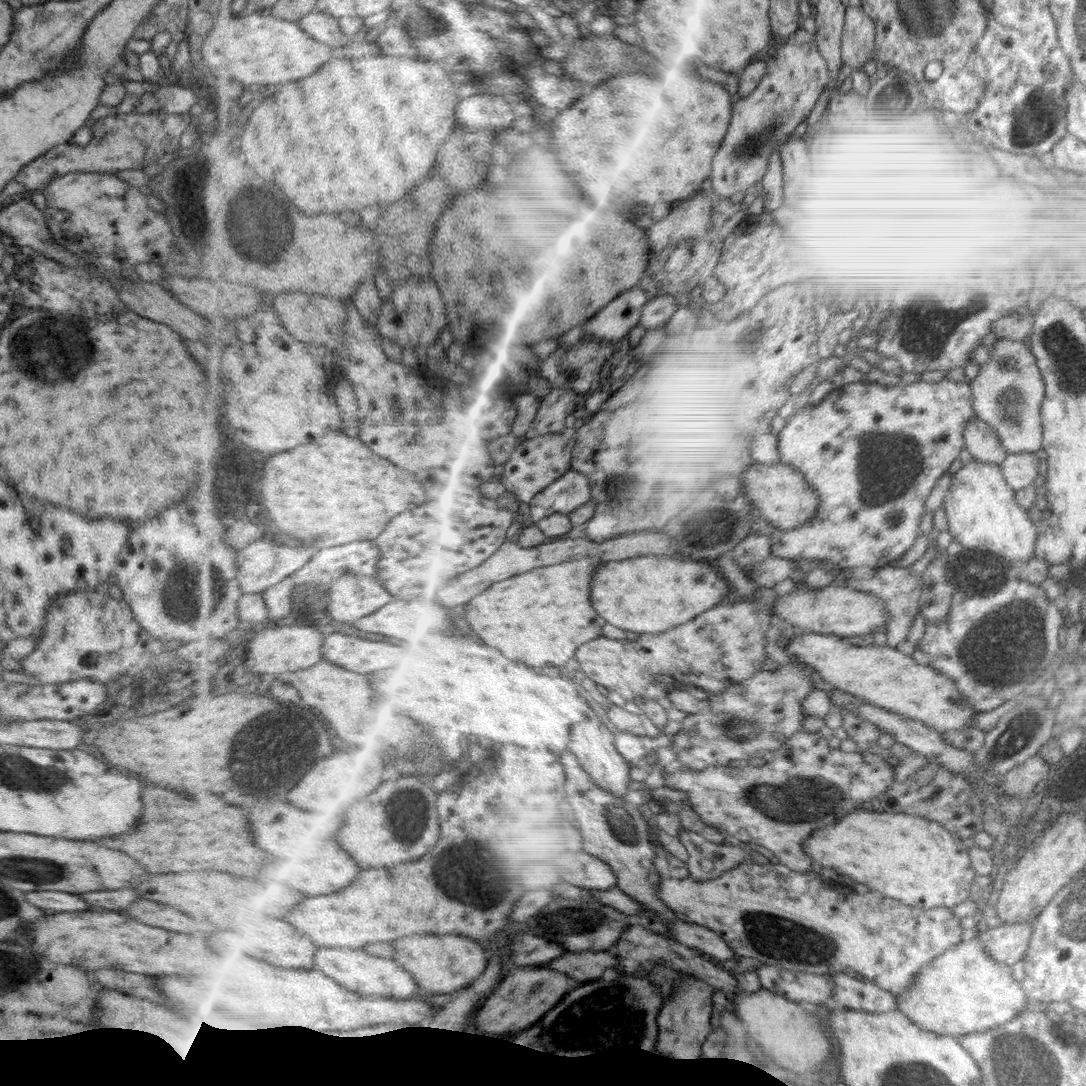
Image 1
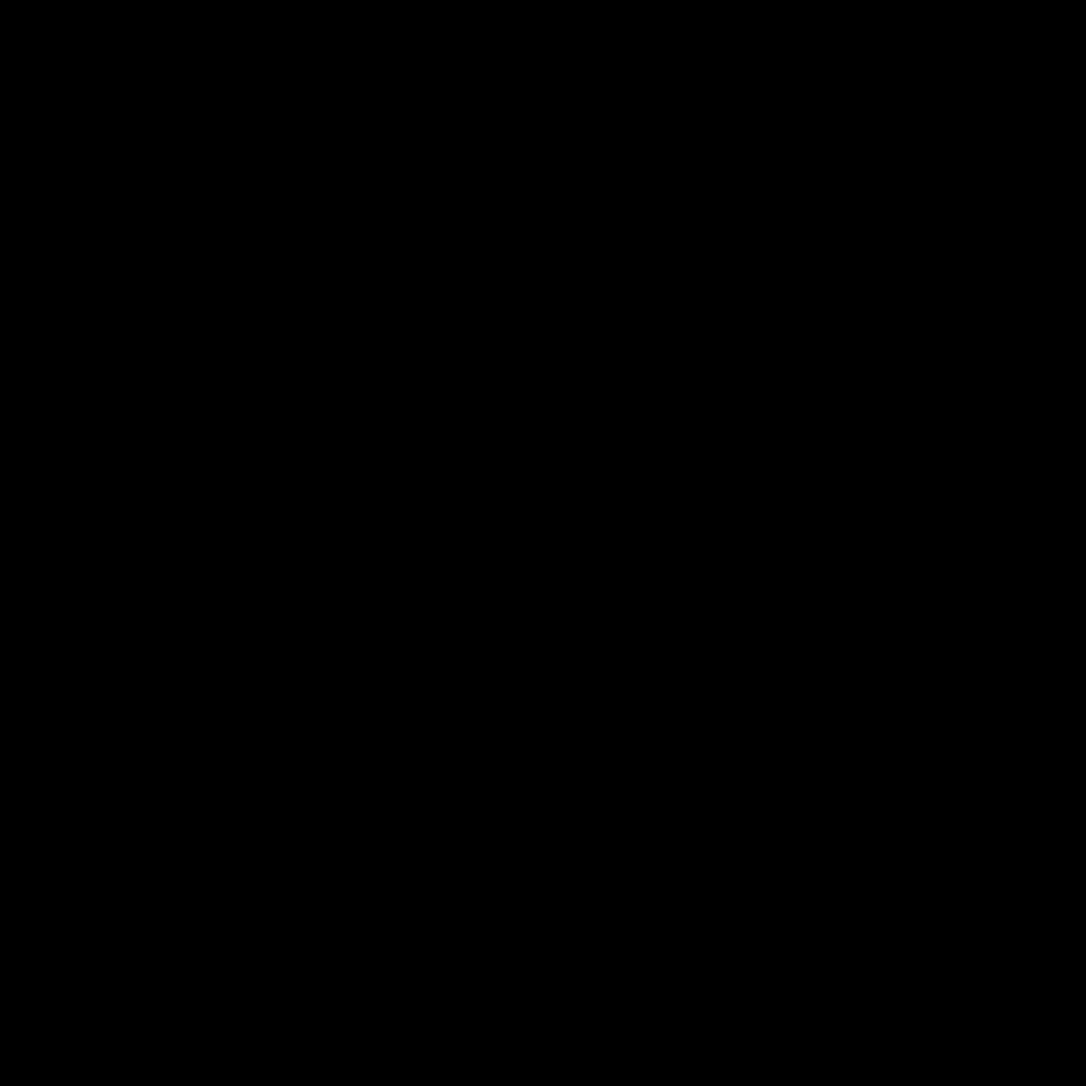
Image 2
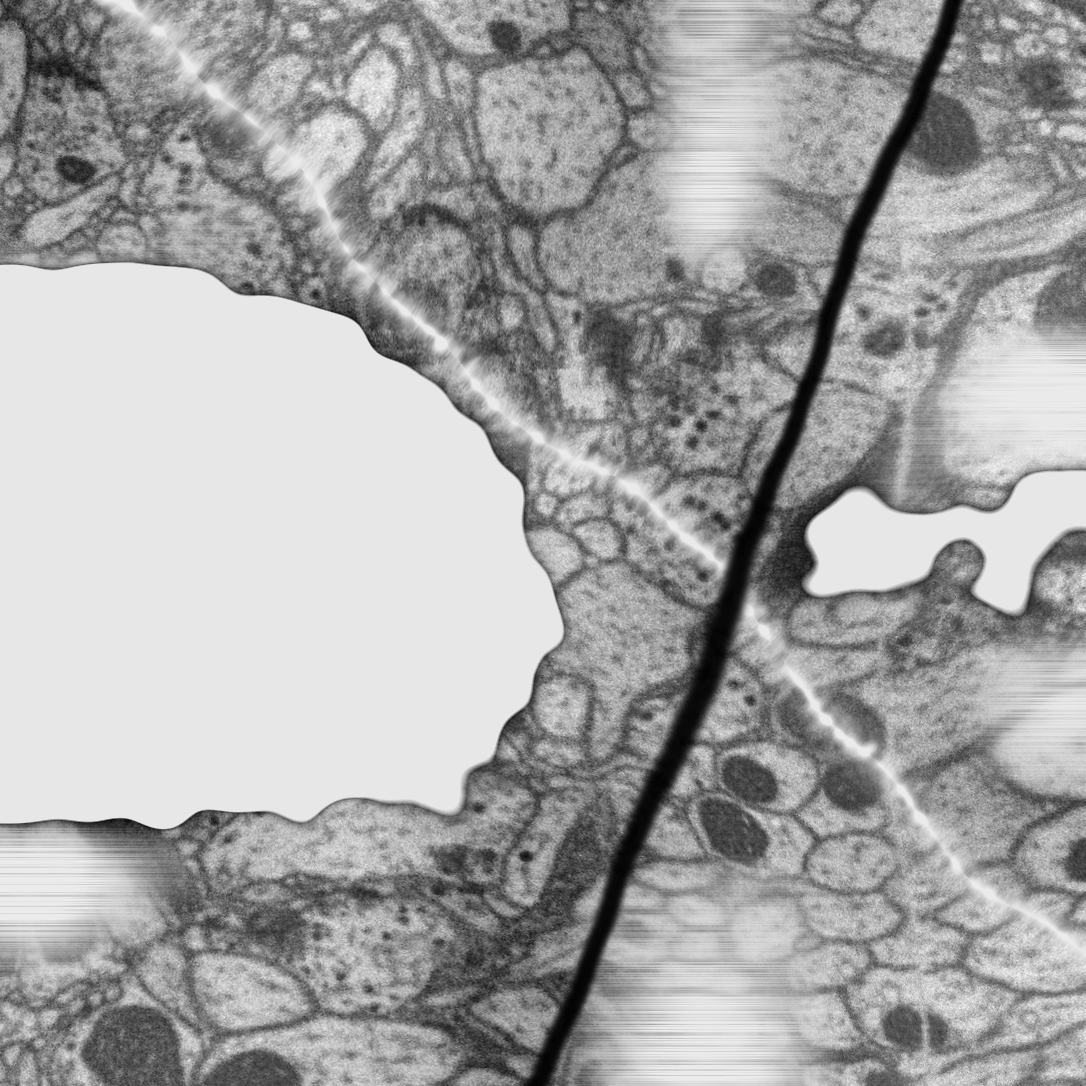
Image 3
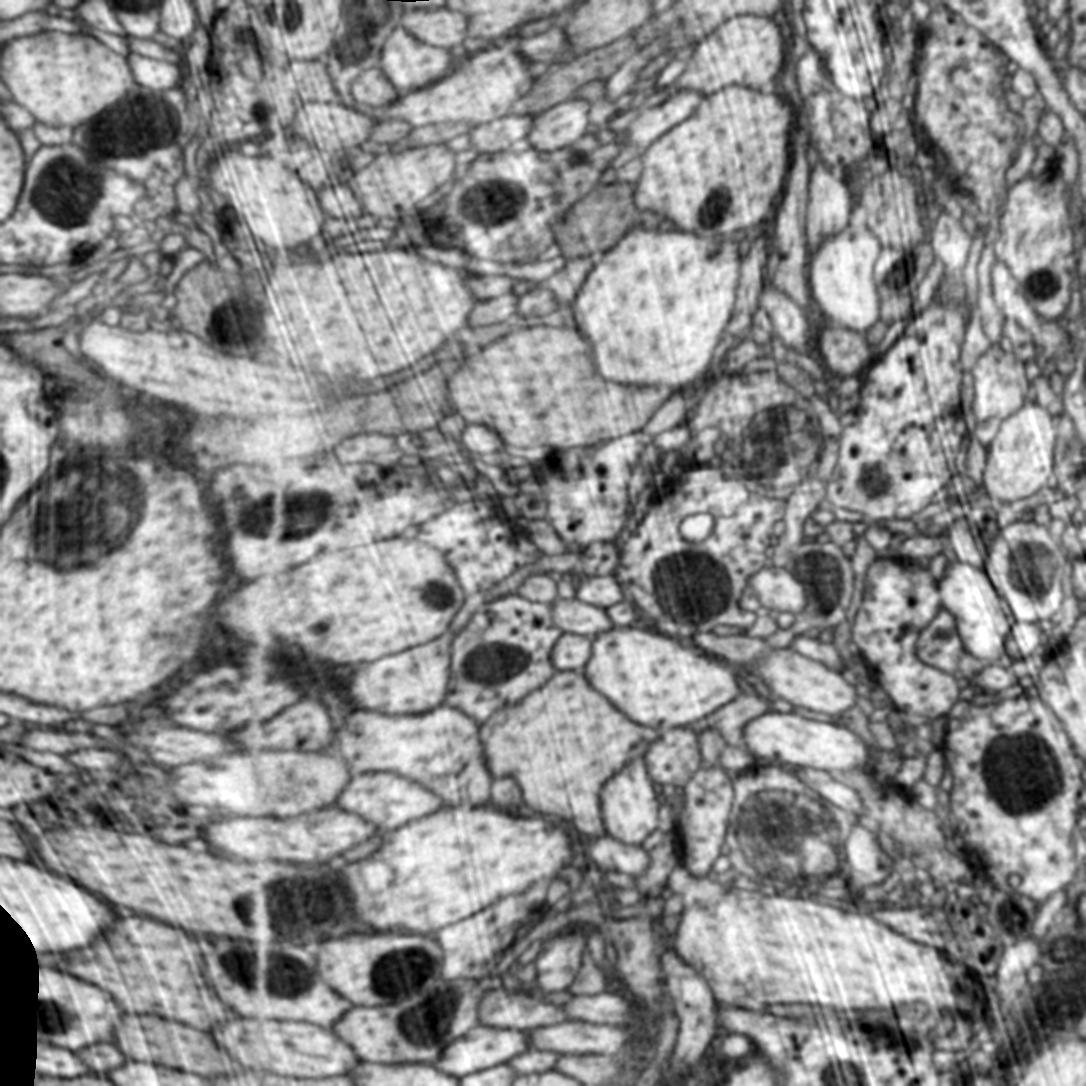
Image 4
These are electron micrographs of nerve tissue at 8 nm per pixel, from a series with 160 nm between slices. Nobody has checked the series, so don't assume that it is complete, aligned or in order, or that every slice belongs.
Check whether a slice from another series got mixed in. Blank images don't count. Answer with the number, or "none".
none

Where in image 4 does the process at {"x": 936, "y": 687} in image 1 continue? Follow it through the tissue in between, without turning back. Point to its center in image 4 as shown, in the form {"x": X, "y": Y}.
{"x": 779, "y": 737}

